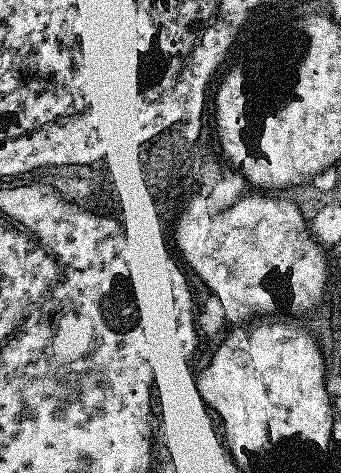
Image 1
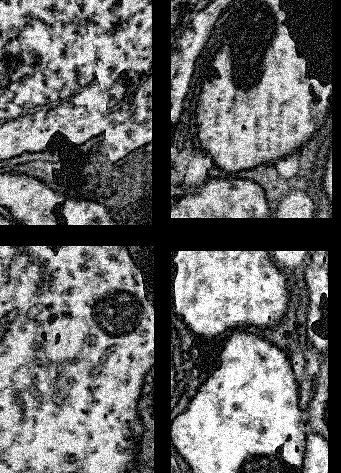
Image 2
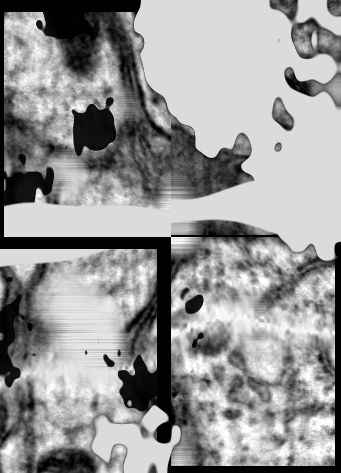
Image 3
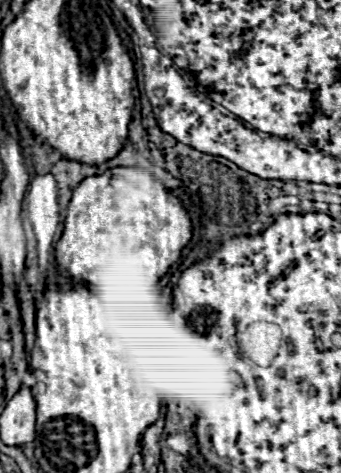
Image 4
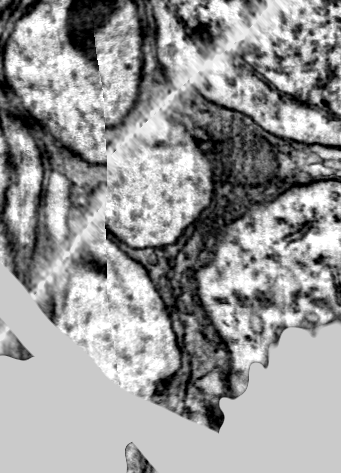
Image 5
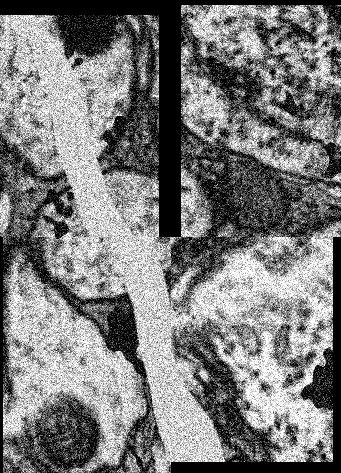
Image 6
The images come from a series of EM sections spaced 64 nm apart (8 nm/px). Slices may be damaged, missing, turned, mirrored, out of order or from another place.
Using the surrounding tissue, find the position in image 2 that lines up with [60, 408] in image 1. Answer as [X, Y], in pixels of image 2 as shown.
[54, 412]

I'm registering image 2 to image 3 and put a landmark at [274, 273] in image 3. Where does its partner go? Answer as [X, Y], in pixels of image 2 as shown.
[31, 220]

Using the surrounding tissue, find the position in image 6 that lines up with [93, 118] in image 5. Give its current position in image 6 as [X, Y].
[47, 136]

